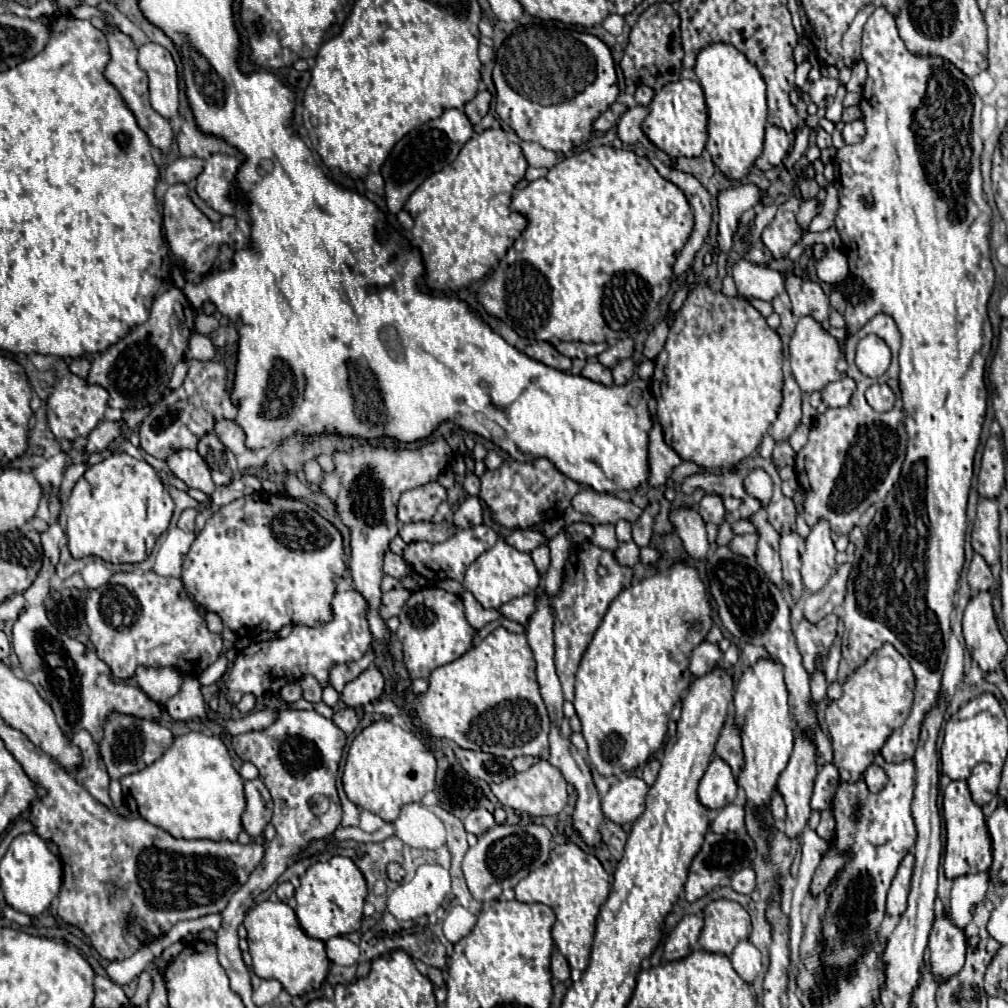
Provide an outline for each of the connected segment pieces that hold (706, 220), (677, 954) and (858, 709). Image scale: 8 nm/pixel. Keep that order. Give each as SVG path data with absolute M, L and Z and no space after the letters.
M671 168L669 180L685 192L691 208L695 210L695 228L693 228L685 248L681 250L681 254L677 258L677 264L675 264L675 274L681 274L681 272L685 272L689 268L695 252L701 248L701 244L707 238L709 226L711 226L713 206L711 206L711 194L705 190L705 186L695 176Z
M697 914L685 916L675 926L675 930L667 936L665 946L663 946L663 958L665 960L681 960L689 952L693 952L697 948L701 928L703 928L703 918L701 916L697 916Z
M883 644L847 676L843 696L827 706L827 724L835 752L833 764L839 768L841 782L853 784L863 778L887 736L907 720L913 704L913 688L913 670L893 644Z

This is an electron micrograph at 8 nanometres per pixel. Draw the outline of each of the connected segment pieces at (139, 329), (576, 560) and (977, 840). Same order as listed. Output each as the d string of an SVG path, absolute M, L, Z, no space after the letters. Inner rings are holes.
M175 286L169 288L167 292L163 292L161 296L157 296L153 300L153 306L149 310L149 320L147 322L131 328L125 338L121 338L113 346L109 346L105 352L99 354L99 358L93 360L89 376L87 376L87 382L103 386L109 392L109 406L117 408L117 410L137 410L137 408L145 408L145 406L157 404L167 394L167 384L169 384L169 378L171 378L171 372L173 372L175 364L185 360L187 342L189 342L191 334L195 332L193 314L195 314L193 306L185 298L185 294L179 288L175 288Z
M583 542L575 546L569 560L563 568L563 590L557 596L551 596L555 608L555 666L557 676L563 686L565 700L573 700L575 696L575 674L583 652L587 650L595 630L599 628L609 604L617 598L617 594L631 586L633 570L617 564L613 552L601 550L591 542Z
M955 780L943 790L943 818L945 818L945 860L943 870L949 880L965 876L965 874L979 874L987 872L991 866L991 842L987 824L983 818L981 808L971 800L967 782Z

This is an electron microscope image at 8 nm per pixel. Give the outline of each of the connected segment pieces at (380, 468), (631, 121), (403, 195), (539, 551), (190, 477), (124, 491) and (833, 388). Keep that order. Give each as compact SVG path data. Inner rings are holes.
M443 438L423 442L421 446L407 448L375 448L373 444L355 446L351 452L337 452L335 472L325 474L321 490L337 504L337 514L351 530L351 576L355 590L367 600L367 622L373 638L383 646L389 644L391 632L385 620L379 616L381 606L381 578L383 578L383 554L389 550L389 542L397 536L397 500L401 492L409 488L435 482L451 460L451 448Z
M633 106L633 108L629 108L621 116L621 120L617 124L617 136L621 138L623 144L641 146L649 158L659 158L661 160L661 156L665 156L665 154L659 148L655 148L655 144L651 144L651 140L647 140L647 136L641 130L641 122L645 120L647 112L649 110L645 106Z
M455 108L445 110L439 118L429 120L423 126L411 130L407 136L403 136L403 140L395 144L389 158L381 166L381 174L385 178L385 200L387 200L389 212L397 214L407 202L407 198L415 192L415 188L427 176L449 166L471 136L473 136L473 124L461 110L455 110Z
M545 544L545 546L535 548L535 552L531 552L531 556L533 556L533 562L535 562L537 570L541 572L541 576L545 576L547 568L549 568L549 546Z
M175 450L167 458L169 470L181 478L189 488L203 490L205 494L211 494L215 490L215 484L211 480L211 470L207 468L205 460L197 454L197 450Z
M109 452L99 464L85 470L69 500L63 504L71 556L99 556L113 564L143 562L147 558L145 532L139 528L147 514L145 482L155 478L153 472L145 460L137 460L125 452Z
M843 376L841 380L827 384L817 412L825 412L827 408L835 408L835 406L847 406L853 392L855 392L855 382L849 376Z

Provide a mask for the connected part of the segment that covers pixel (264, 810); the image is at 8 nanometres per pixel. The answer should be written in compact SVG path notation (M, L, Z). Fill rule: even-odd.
M261 778L245 782L245 796L249 802L243 814L243 828L255 838L263 834L263 828L271 822L273 800Z

